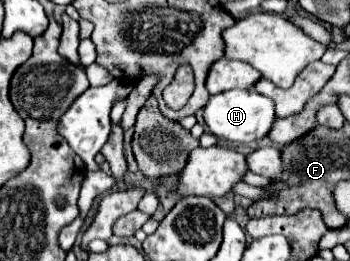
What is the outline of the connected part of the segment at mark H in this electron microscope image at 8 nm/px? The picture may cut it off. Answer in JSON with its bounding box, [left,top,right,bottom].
[203,88,275,142]

